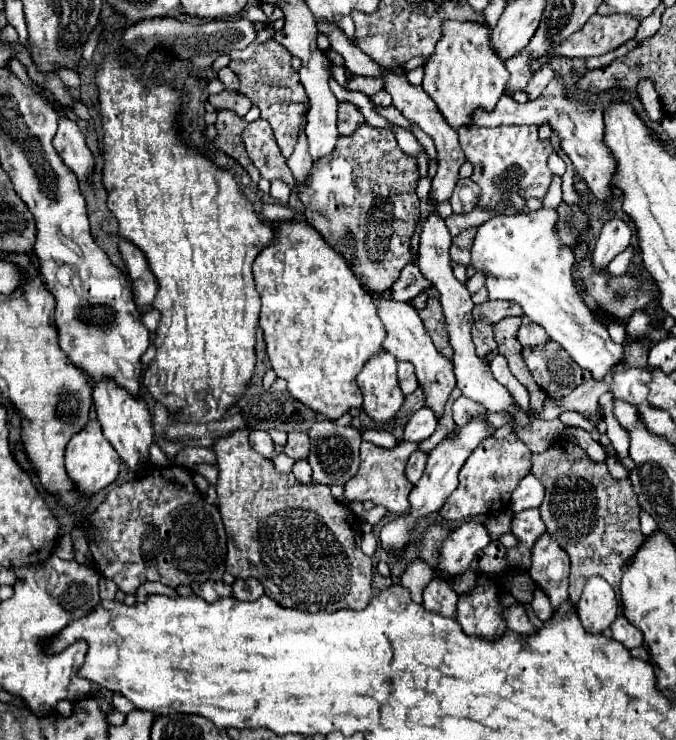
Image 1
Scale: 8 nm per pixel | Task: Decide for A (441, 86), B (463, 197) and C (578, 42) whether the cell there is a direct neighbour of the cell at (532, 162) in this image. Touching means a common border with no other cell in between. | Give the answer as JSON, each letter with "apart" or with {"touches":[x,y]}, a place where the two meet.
{"A":{"touches":[465,126]},"B":{"touches":[478,187]},"C":"apart"}

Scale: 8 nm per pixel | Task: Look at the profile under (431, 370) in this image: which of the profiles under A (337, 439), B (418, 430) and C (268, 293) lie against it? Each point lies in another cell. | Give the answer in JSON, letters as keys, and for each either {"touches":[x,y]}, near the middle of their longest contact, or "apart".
{"A":"apart","B":{"touches":[432,411]},"C":{"touches":[385,332]}}

